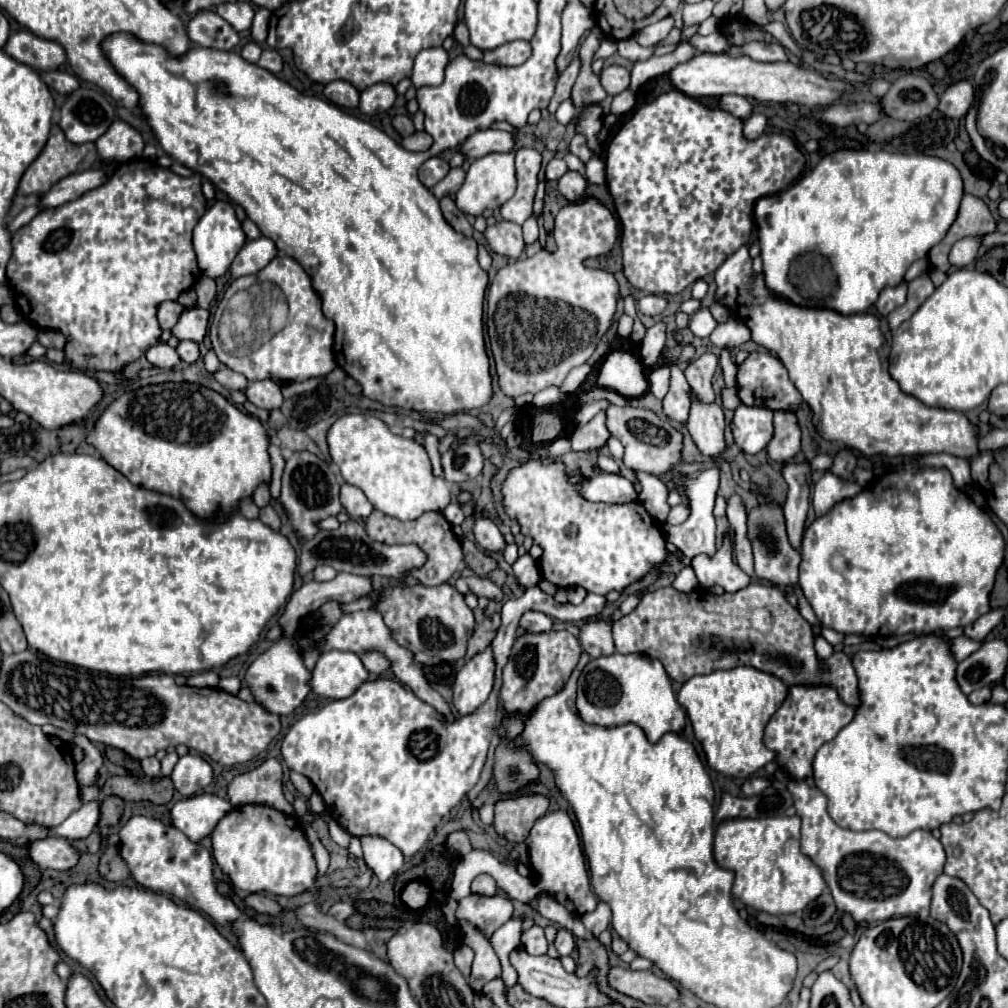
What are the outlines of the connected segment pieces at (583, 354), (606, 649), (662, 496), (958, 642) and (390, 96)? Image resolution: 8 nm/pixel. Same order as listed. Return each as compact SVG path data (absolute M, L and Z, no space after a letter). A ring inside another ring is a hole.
M585 198L583 202L571 202L561 208L555 218L555 252L537 252L533 258L517 260L497 272L495 280L491 282L491 302L487 296L487 332L495 356L499 384L507 396L517 398L527 392L537 394L547 386L561 386L575 366L581 366L591 358L599 340L615 320L619 284L613 274L585 268L583 262L587 258L607 256L615 248L617 236L617 220L601 200Z
M607 620L587 622L581 628L581 644L583 644L585 652L591 658L615 654L615 644L613 644L613 638L611 638L611 626L609 626L609 622Z
M637 472L637 476L639 476L639 482L643 486L643 490L641 490L641 504L645 506L645 510L659 524L665 524L667 522L667 514L671 510L671 506L667 502L667 496L669 496L667 486L661 482L659 476L645 474L645 472Z
M959 636L959 638L953 638L949 640L949 648L951 648L951 654L955 656L957 662L965 660L969 654L973 654L977 648L981 646L981 642L977 640L971 640L967 636Z
M375 84L367 90L361 92L361 112L365 114L377 114L377 112L385 112L393 106L397 94L395 88L391 84Z

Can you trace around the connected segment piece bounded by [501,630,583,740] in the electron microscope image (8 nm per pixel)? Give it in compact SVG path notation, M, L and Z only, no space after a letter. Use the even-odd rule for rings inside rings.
M551 630L551 632L523 632L509 654L509 660L503 668L503 684L501 684L501 702L509 712L517 712L517 718L503 720L503 734L513 740L523 730L525 714L543 698L555 696L567 678L571 676L573 668L579 662L583 648L579 640L569 634L567 630Z

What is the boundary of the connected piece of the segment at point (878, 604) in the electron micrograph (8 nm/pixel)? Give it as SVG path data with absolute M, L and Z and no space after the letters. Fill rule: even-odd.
M903 464L897 472L885 474L873 486L867 486L861 494L835 504L827 514L823 514L823 516L819 516L811 522L811 526L805 530L805 536L803 536L803 566L799 568L799 584L801 584L801 590L803 590L805 598L813 606L817 618L821 620L821 624L829 626L837 632L865 634L865 636L877 636L877 634L881 634L881 636L905 636L909 632L931 634L931 632L937 632L937 630L967 626L969 622L975 622L981 614L991 610L989 608L989 594L993 590L995 572L1003 564L1003 550L1005 550L1005 544L1003 544L1003 536L997 530L997 526L991 522L991 518L981 508L977 508L967 498L965 492L961 492L953 486L951 474L947 470L919 468L919 466L913 466L913 464ZM833 556L843 556L845 558L845 568L843 570L835 570L831 566Z

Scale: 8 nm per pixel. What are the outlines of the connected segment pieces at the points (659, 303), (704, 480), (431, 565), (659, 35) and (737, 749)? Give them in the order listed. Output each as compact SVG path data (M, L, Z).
M649 294L649 296L643 296L637 304L637 308L645 314L645 316L661 316L667 308L669 300L665 294Z
M709 468L705 472L693 474L687 478L685 488L689 496L691 516L679 524L679 526L663 526L665 540L675 544L679 550L683 550L685 556L697 556L697 554L715 554L715 518L713 518L713 502L719 486L719 468Z
M373 510L373 514L365 522L365 530L367 530L369 538L383 542L383 544L417 544L425 552L427 560L421 568L413 568L407 574L425 586L437 586L437 584L447 582L457 572L457 568L463 560L459 538L453 534L451 524L445 520L445 516L441 512L425 512L423 516L419 516L411 522L401 522L399 518Z
M667 16L667 18L659 20L659 22L655 22L655 24L645 26L645 28L639 30L633 38L635 38L641 46L655 46L655 44L659 44L661 40L665 40L665 38L669 36L669 32L671 32L673 26L675 26L675 18L673 18L673 16Z
M751 666L693 676L677 694L677 702L685 708L693 724L695 738L705 750L709 766L721 774L741 778L753 774L775 758L775 754L763 744L763 728L785 698L787 684L773 674Z

